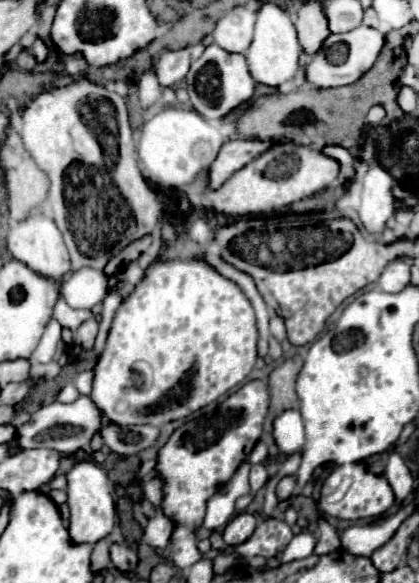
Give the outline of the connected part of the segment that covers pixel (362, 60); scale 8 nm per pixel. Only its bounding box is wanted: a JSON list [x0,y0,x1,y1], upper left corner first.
[307,25,385,89]

